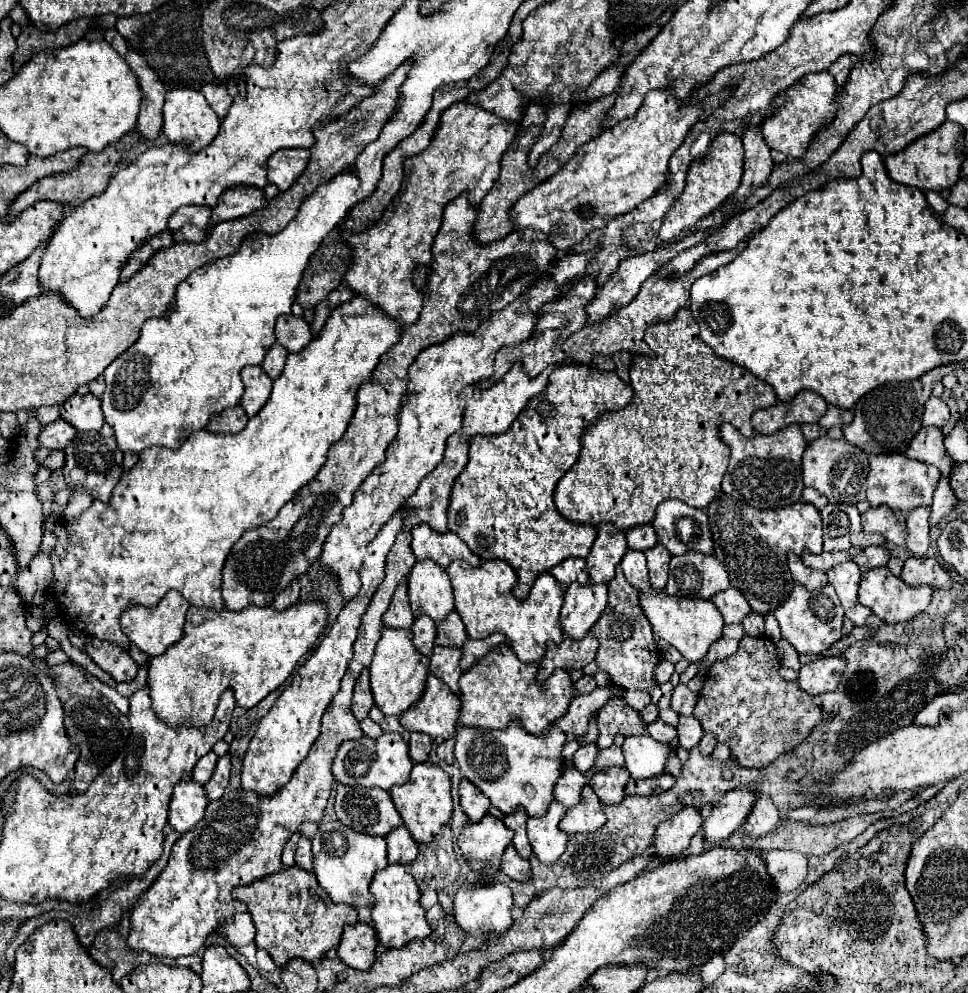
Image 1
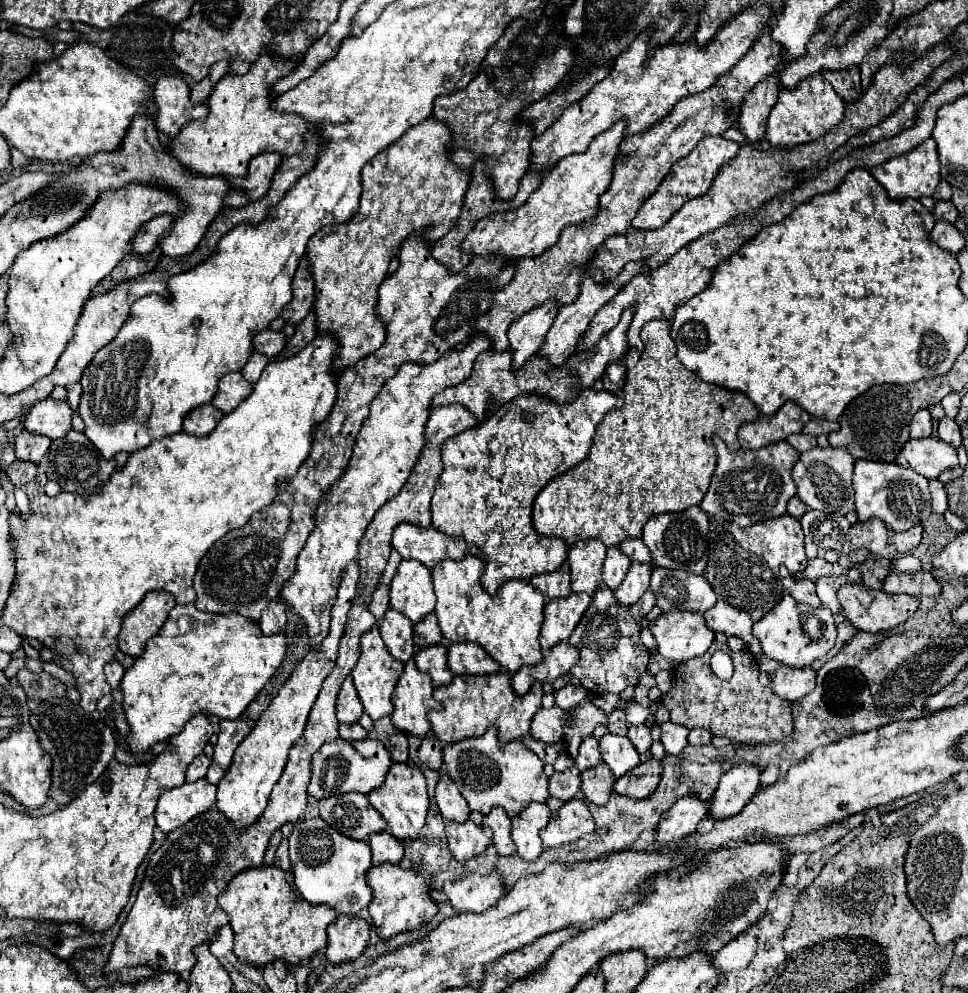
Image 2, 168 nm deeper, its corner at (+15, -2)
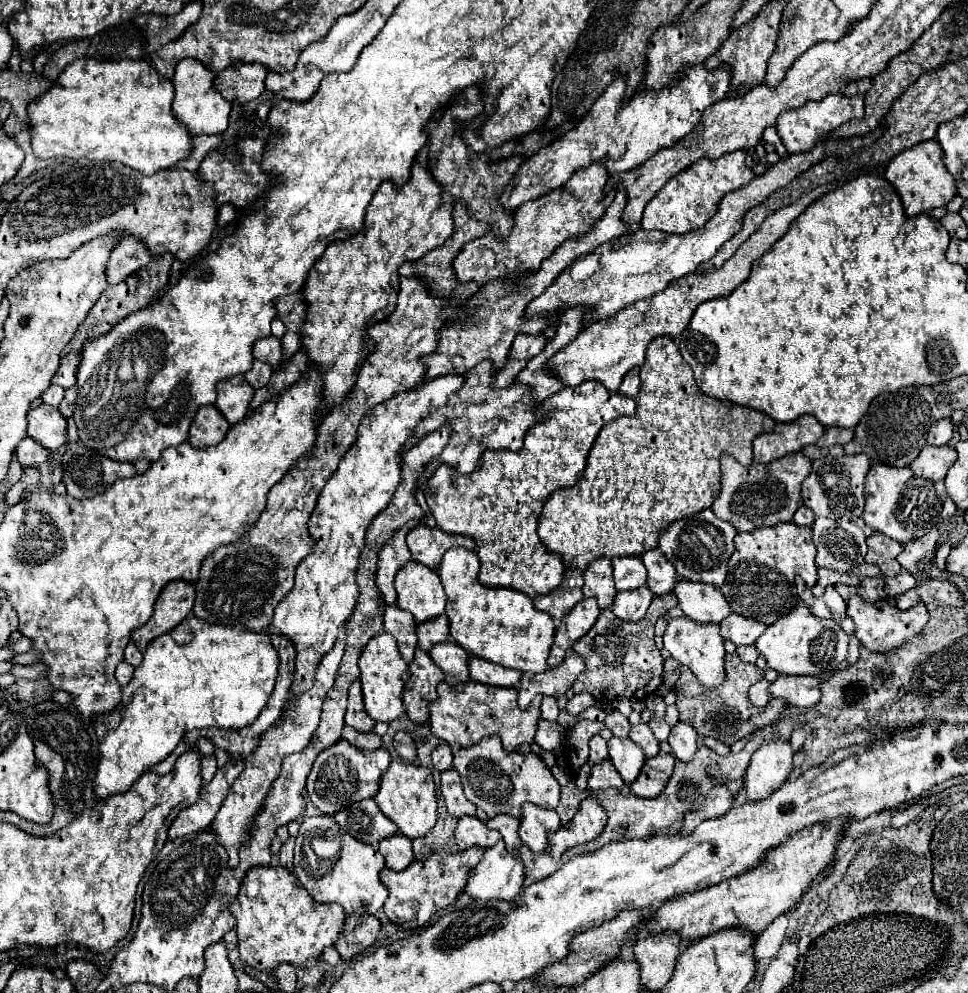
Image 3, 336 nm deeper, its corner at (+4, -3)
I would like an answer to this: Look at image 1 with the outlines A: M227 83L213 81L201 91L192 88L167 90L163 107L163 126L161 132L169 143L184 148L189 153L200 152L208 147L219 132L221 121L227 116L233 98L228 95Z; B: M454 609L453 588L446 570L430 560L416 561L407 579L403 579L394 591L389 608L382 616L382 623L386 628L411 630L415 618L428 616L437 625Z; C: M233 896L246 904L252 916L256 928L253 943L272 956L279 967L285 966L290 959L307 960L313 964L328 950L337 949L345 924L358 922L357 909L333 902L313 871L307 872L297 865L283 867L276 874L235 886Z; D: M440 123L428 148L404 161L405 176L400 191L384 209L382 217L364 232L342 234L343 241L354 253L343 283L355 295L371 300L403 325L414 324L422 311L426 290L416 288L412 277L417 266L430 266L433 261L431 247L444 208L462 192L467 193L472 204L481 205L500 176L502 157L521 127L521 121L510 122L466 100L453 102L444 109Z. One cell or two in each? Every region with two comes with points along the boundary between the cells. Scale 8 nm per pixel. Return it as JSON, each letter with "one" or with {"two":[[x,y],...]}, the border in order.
{"A":{"two":[[201,91],[200,93],[220,121]]},"B":{"two":[[407,579],[409,608],[415,617]]},"C":"one","D":"one"}

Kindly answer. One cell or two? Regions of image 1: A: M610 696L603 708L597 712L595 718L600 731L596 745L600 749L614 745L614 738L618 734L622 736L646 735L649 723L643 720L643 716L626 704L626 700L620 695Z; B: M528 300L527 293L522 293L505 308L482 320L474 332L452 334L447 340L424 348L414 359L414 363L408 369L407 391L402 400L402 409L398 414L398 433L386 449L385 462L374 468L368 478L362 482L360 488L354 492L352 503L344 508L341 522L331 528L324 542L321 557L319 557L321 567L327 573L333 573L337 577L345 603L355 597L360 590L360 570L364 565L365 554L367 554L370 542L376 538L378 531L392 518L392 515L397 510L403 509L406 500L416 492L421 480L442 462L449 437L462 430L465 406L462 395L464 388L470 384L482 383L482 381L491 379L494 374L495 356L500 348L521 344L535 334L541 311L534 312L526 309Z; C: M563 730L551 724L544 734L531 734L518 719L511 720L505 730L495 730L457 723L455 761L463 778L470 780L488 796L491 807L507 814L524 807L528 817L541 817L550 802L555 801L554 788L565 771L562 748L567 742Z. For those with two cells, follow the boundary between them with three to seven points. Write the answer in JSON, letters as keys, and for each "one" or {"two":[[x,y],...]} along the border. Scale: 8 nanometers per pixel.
{"A":"one","B":"one","C":"one"}

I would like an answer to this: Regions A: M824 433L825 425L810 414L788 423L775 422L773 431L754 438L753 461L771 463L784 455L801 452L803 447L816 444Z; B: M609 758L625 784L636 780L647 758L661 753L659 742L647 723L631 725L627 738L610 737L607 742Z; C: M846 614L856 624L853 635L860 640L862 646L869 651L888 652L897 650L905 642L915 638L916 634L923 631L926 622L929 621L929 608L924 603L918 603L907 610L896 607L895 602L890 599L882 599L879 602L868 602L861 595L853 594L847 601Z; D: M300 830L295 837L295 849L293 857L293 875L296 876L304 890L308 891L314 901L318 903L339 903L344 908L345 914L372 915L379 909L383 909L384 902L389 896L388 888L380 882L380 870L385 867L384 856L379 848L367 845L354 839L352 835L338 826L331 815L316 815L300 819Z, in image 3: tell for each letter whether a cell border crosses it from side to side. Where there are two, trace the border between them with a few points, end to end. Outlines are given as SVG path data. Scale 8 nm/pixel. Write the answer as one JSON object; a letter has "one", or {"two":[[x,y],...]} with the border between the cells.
{"A":"one","B":{"two":[[627,738],[630,738],[647,757]]},"C":"one","D":"one"}

